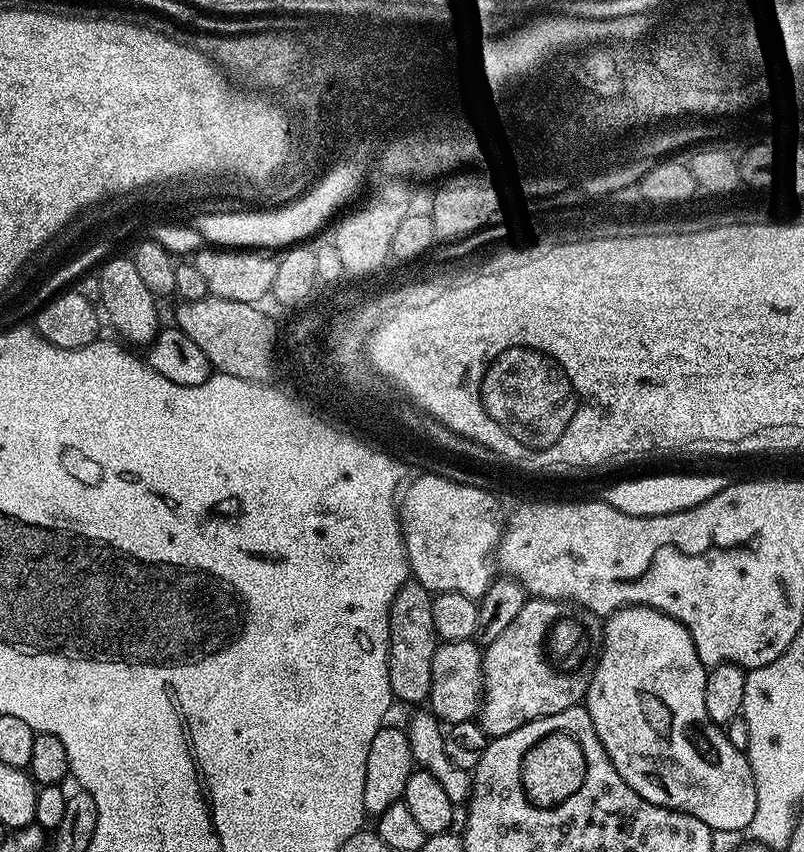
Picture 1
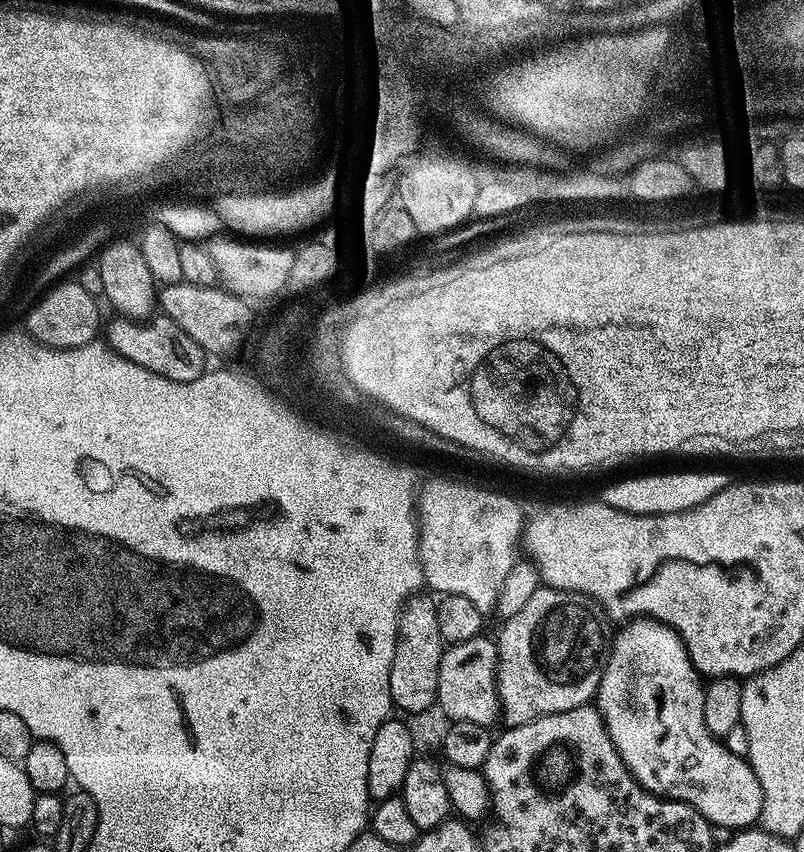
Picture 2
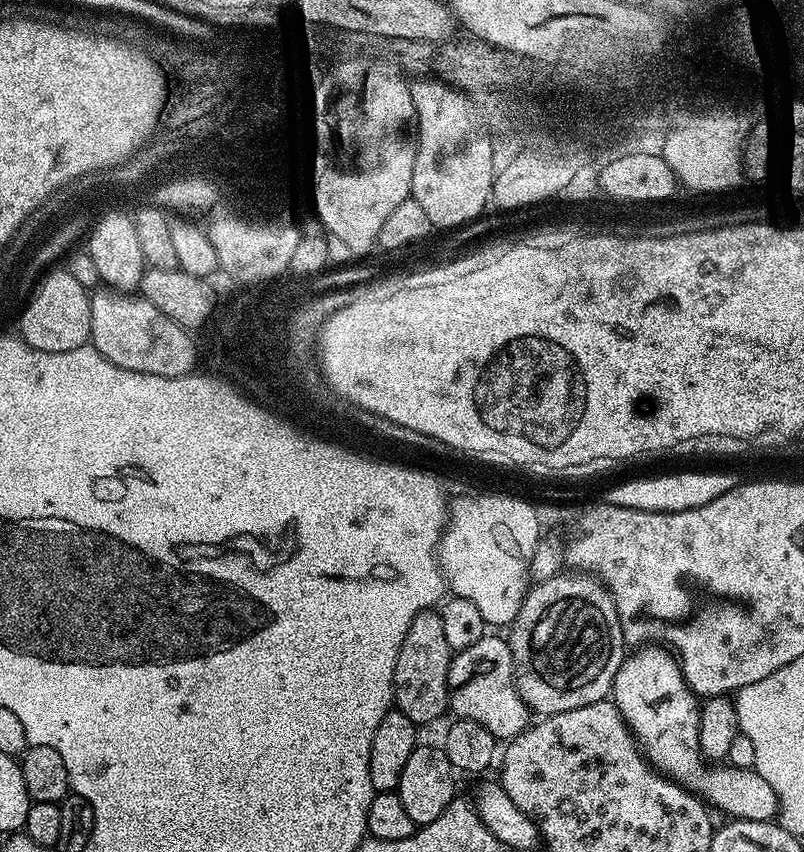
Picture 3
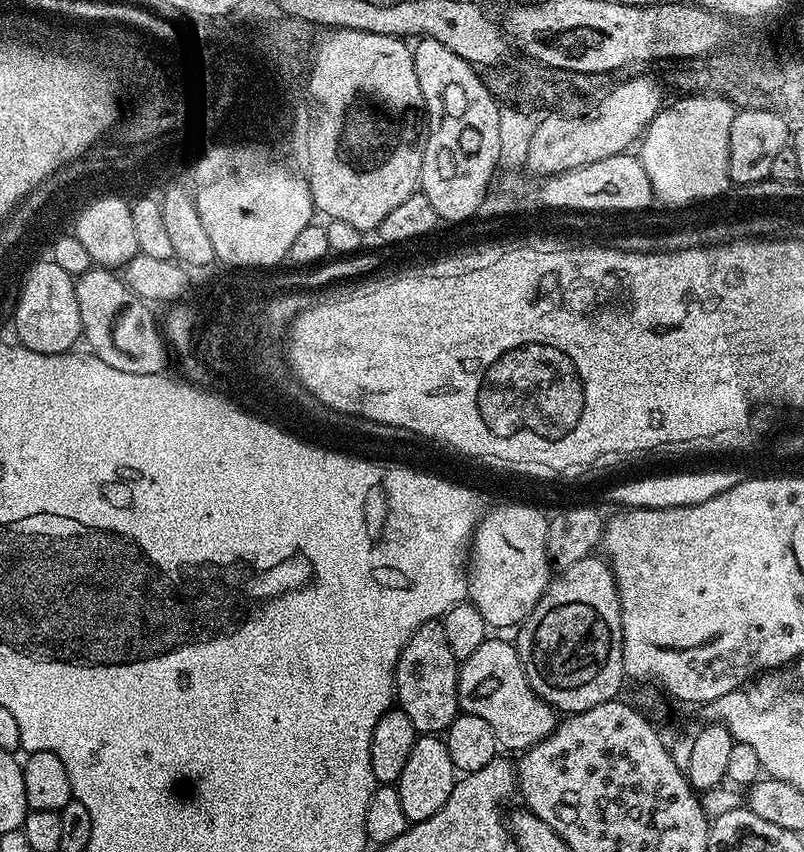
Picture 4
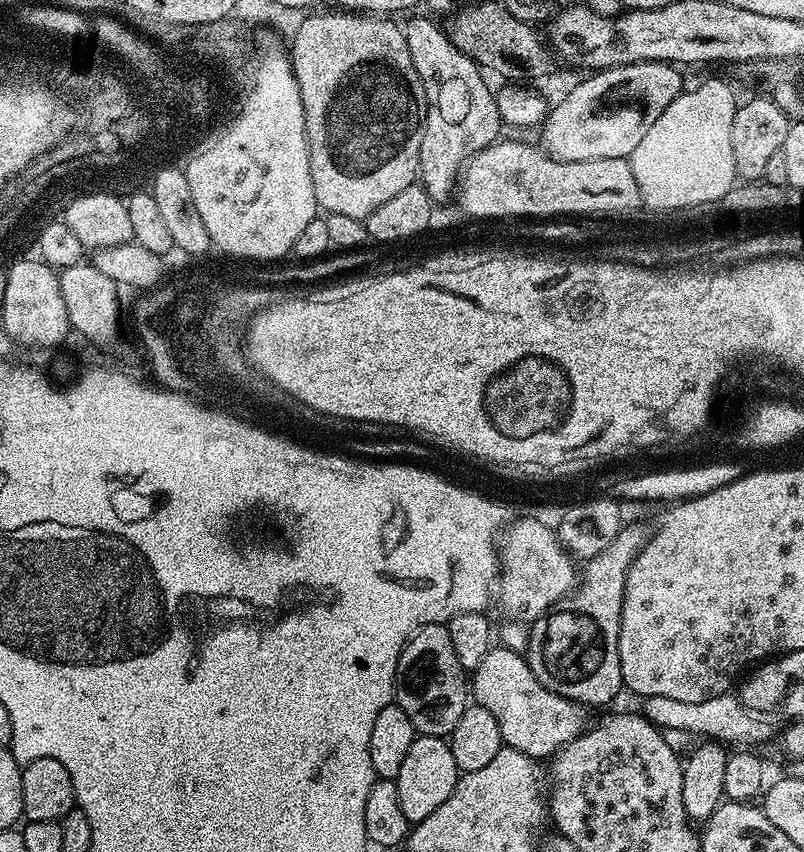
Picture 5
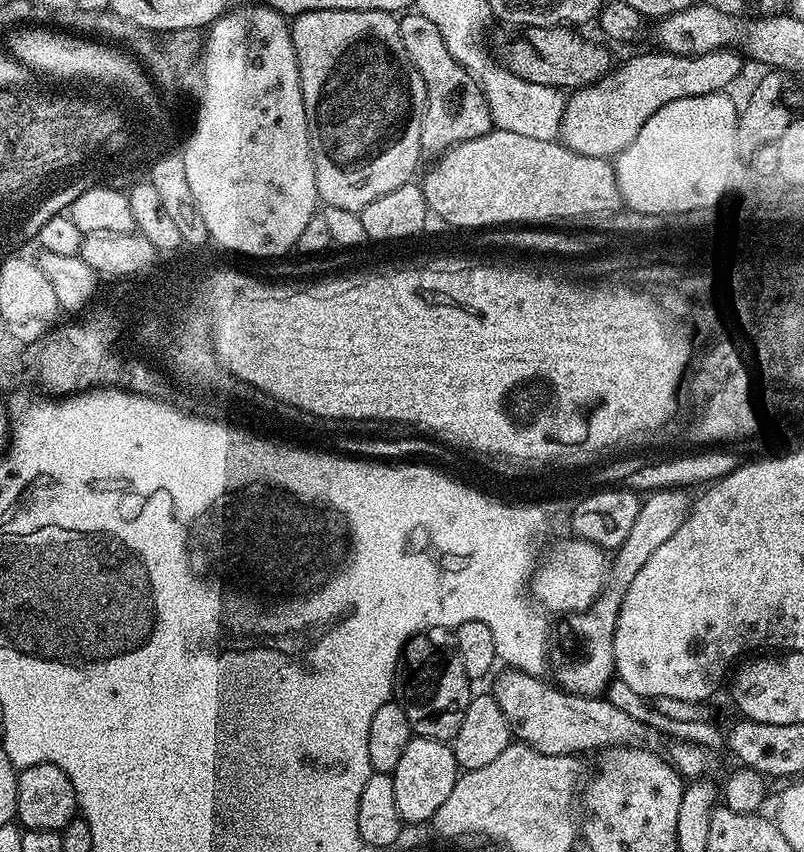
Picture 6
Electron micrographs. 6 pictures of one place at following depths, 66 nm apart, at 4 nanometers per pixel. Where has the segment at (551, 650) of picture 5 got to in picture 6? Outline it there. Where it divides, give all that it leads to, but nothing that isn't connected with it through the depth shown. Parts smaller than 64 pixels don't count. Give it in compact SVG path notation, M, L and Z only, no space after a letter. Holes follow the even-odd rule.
M673 487L659 488L643 497L638 510L638 518L634 518L634 526L630 530L626 542L620 548L615 549L614 555L611 557L608 583L604 591L587 610L569 615L565 619L568 621L560 628L560 653L557 656L555 653L550 660L551 667L553 669L556 667L555 683L564 691L576 692L580 696L598 696L612 683L616 671L614 630L616 629L616 619L620 613L620 603L624 597L624 591L630 586L634 574L638 574L638 570L642 570L642 566L646 566L646 558L650 558L650 554L654 554L654 550L658 550L658 546L662 546L662 542L666 542L666 538L670 538L670 534L674 534L674 530L678 530L678 526L688 516L690 496L687 496L687 494L689 493L683 487Z

